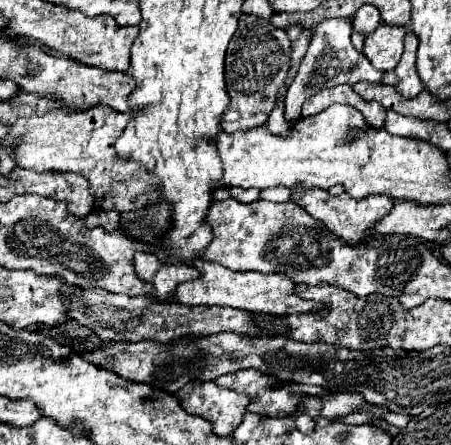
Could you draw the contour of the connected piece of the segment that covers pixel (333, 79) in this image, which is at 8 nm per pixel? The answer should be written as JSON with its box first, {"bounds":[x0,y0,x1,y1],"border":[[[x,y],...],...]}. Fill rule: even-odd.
{"bounds":[284,19,382,121],"border":[[[324,19],[318,25],[312,25],[310,31],[312,31],[312,37],[310,37],[308,51],[300,63],[294,83],[290,85],[290,89],[286,93],[286,99],[284,99],[286,121],[296,121],[300,117],[302,103],[308,97],[312,97],[314,93],[320,93],[324,87],[334,87],[334,85],[342,85],[342,83],[356,85],[362,79],[380,81],[380,77],[382,77],[382,71],[374,69],[372,63],[352,47],[352,41],[350,41],[352,25],[348,19]]]}

